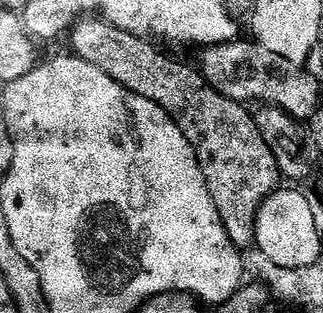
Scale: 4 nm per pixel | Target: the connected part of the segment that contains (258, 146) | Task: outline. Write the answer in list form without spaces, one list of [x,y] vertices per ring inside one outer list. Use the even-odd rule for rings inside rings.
[[[100,16],[78,20],[69,30],[67,40],[76,60],[99,67],[115,83],[135,95],[143,95],[143,99],[151,99],[151,103],[171,115],[195,151],[204,192],[205,189],[209,192],[208,204],[219,211],[221,225],[231,243],[241,251],[252,246],[256,239],[257,212],[283,181],[271,147],[259,135],[256,116],[248,113],[242,102],[227,99],[227,95],[215,91],[192,64],[184,65],[160,53],[150,40],[136,37],[130,30],[112,25]]]

